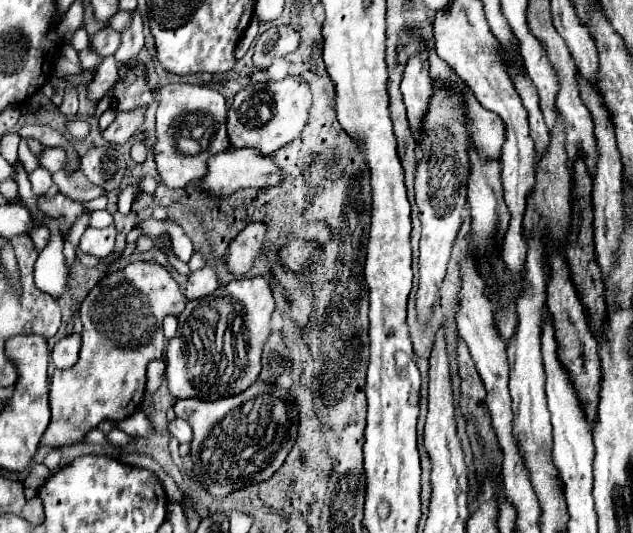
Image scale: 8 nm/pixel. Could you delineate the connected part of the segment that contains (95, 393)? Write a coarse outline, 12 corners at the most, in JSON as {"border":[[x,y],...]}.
{"border":[[155,261],[101,279],[53,371],[41,445],[135,413],[185,295]]}

